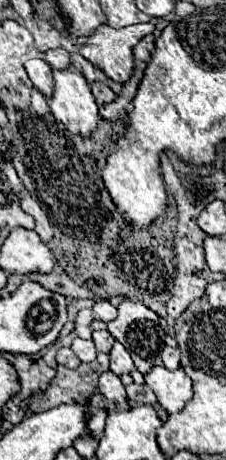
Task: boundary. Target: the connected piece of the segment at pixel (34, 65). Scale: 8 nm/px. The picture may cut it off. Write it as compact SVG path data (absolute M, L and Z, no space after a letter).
M33 58L25 62L25 70L29 74L29 80L33 82L33 86L43 94L43 96L51 96L53 94L53 76L51 76L51 66L41 60L41 58Z

